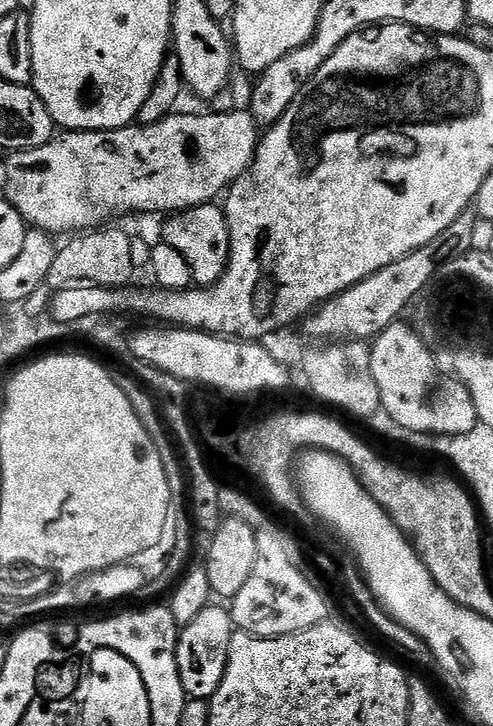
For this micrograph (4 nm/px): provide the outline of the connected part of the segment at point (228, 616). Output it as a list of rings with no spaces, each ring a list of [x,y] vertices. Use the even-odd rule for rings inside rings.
[[[209,606],[202,610],[202,614],[198,614],[198,618],[194,618],[194,622],[183,625],[179,629],[179,634],[180,641],[176,647],[176,657],[185,697],[211,701],[226,674],[226,662],[234,635],[232,613],[227,607]]]

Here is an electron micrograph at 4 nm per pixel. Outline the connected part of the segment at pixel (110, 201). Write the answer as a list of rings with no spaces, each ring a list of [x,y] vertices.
[[[251,111],[207,112],[205,116],[173,114],[153,124],[105,132],[68,130],[49,144],[28,148],[25,152],[12,152],[6,166],[6,199],[28,226],[49,234],[96,230],[119,212],[175,214],[219,201],[232,183],[252,167],[262,132]]]

